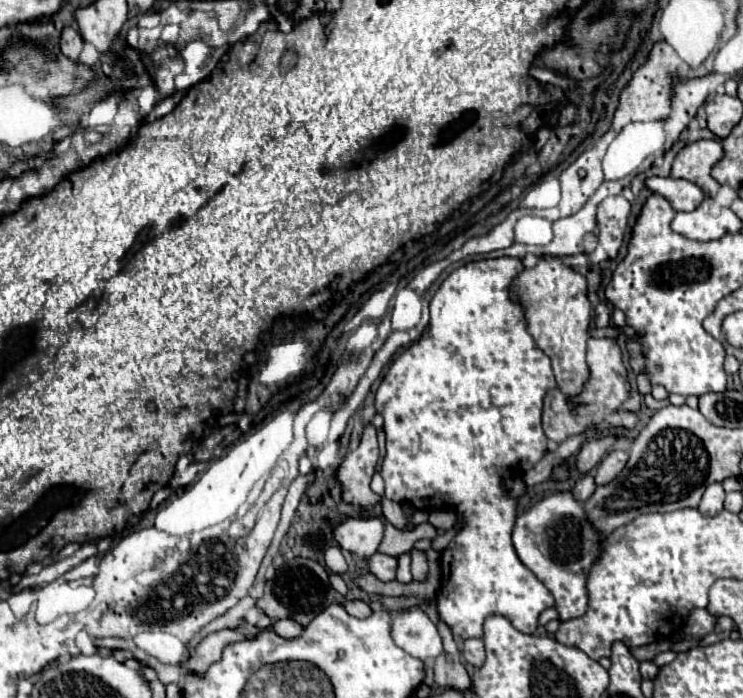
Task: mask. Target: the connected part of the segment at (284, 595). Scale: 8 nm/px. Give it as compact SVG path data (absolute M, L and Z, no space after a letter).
M301 557L283 563L283 567L275 573L275 577L265 583L265 593L257 601L257 605L273 621L283 619L283 617L289 617L289 619L295 619L297 623L301 623L303 627L307 627L313 617L317 617L325 607L329 607L333 603L341 603L343 605L345 603L345 597L339 595L333 589L333 585L329 583L327 571L319 563L309 561L309 559L301 559Z

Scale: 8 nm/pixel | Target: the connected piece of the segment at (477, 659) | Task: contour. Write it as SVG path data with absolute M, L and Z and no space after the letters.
M467 639L463 645L463 657L473 667L481 667L485 663L485 647L481 639Z

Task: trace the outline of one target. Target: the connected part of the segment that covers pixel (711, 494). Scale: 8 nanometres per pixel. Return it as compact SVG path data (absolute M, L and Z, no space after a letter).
M713 483L707 487L707 491L703 493L699 511L701 515L717 515L723 511L723 501L725 501L725 491L721 487L721 483Z

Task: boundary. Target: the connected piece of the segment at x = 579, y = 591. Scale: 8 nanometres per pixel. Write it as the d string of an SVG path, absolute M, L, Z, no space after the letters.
M571 491L555 493L535 503L529 511L517 517L513 529L515 551L523 565L529 567L555 597L559 621L585 615L589 607L587 579L593 563L597 563L597 559L601 557L603 543L605 535L597 531L593 523L589 523L585 503L575 499Z

